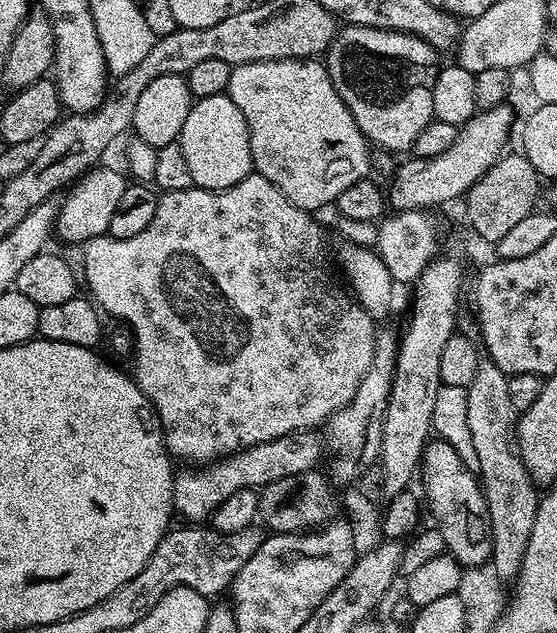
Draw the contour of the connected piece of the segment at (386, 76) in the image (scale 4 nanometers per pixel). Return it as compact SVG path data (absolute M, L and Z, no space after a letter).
M346 25L324 52L326 72L348 105L362 136L375 148L409 152L434 119L432 89L440 70L439 52L428 41L403 31Z

